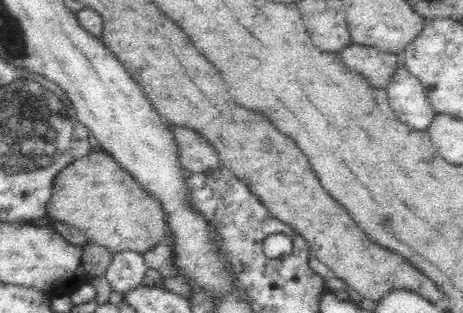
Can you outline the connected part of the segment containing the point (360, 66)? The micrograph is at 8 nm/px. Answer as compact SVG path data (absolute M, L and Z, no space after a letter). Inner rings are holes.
M356 43L341 49L339 56L350 71L364 75L364 80L375 88L385 88L390 84L401 58L396 53L386 53L376 47Z

